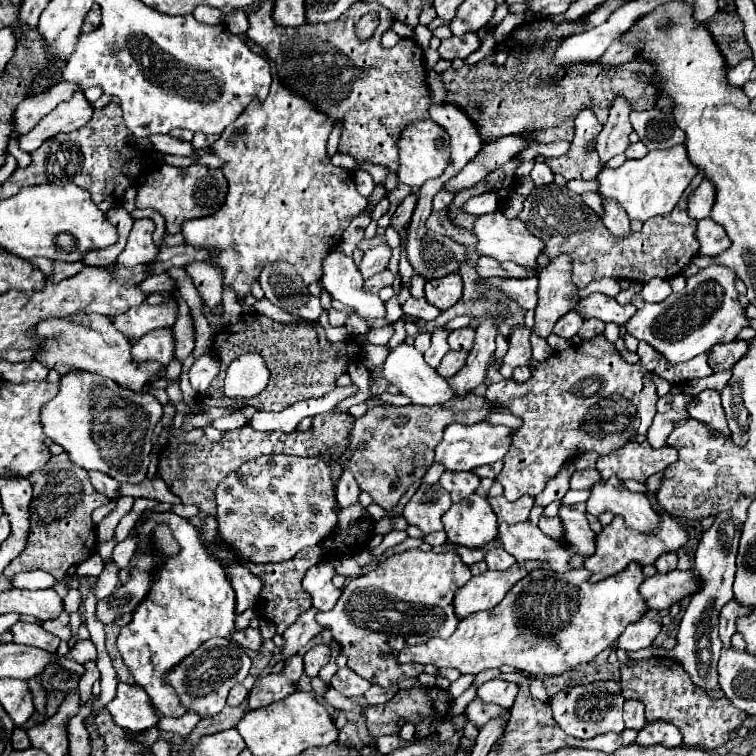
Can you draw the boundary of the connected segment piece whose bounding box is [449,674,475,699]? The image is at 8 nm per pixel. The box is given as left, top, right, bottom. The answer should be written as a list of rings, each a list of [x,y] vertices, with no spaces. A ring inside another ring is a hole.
[[[466,674],[461,675],[459,679],[452,682],[449,687],[449,693],[451,694],[452,699],[455,699],[461,696],[474,682],[475,675]]]

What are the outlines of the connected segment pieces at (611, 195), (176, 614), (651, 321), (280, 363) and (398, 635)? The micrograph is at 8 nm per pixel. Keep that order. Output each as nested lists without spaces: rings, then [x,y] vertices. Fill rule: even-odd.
[[[678,144],[666,150],[652,150],[640,160],[626,160],[620,168],[602,168],[596,176],[596,192],[604,200],[616,200],[626,210],[630,220],[646,222],[652,216],[672,212],[696,172],[698,168],[688,160],[684,144]]]
[[[152,512],[150,516],[140,518],[130,532],[130,536],[138,540],[136,554],[152,552],[156,526],[162,524],[170,528],[172,538],[178,542],[180,550],[178,554],[164,556],[162,564],[152,570],[150,592],[134,608],[132,622],[122,628],[116,646],[136,684],[140,684],[150,694],[154,708],[164,716],[180,718],[186,710],[180,706],[172,686],[162,682],[162,676],[208,638],[230,636],[236,620],[236,604],[234,590],[222,564],[210,556],[208,548],[200,540],[200,532],[190,524],[190,520],[172,512]]]
[[[710,264],[698,274],[686,278],[684,292],[670,294],[658,304],[644,304],[644,308],[636,310],[624,328],[634,338],[648,342],[668,364],[686,362],[702,352],[708,352],[714,344],[732,342],[740,328],[748,326],[744,308],[738,302],[734,280],[736,274],[730,268]]]
[[[260,314],[242,316],[238,324],[222,326],[218,330],[218,336],[214,338],[214,354],[222,362],[222,368],[220,368],[220,374],[212,380],[206,394],[202,396],[204,404],[224,406],[224,408],[232,406],[232,400],[226,398],[222,392],[226,368],[236,356],[246,354],[246,352],[256,352],[256,354],[266,356],[266,366],[270,370],[268,386],[258,396],[254,396],[254,400],[248,402],[248,406],[254,404],[256,410],[284,410],[292,406],[294,402],[308,400],[308,398],[320,398],[328,394],[330,390],[334,390],[336,378],[344,374],[346,364],[360,354],[360,346],[354,340],[348,340],[348,342],[332,344],[330,348],[320,348],[316,332],[306,324],[280,324]],[[336,352],[340,352],[338,360],[336,360]]]
[[[420,548],[406,550],[368,574],[352,578],[342,588],[336,606],[324,614],[316,614],[316,622],[332,632],[332,640],[348,658],[350,670],[366,678],[370,684],[380,684],[384,688],[398,686],[402,680],[422,674],[424,666],[400,664],[396,662],[396,652],[436,636],[448,638],[460,622],[460,616],[452,608],[454,594],[470,578],[470,566],[466,566],[458,554],[424,552]]]

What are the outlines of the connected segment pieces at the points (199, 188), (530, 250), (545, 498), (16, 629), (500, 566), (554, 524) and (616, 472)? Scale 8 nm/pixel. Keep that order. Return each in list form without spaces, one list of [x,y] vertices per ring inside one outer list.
[[[192,164],[188,168],[176,168],[176,166],[160,166],[152,170],[136,194],[136,208],[154,208],[158,210],[166,220],[166,234],[178,234],[180,224],[184,220],[210,216],[214,210],[218,210],[224,204],[226,198],[226,178],[220,170],[206,168],[200,164]]]
[[[496,210],[492,214],[476,216],[472,234],[476,236],[476,250],[478,250],[478,254],[492,256],[498,262],[510,260],[510,262],[516,262],[520,266],[532,266],[532,268],[536,268],[536,258],[538,258],[538,254],[544,248],[544,242],[540,238],[532,236],[528,232],[528,228],[524,226],[524,222],[520,222],[518,218],[516,220],[508,220],[500,210]]]
[[[570,462],[560,470],[558,478],[552,478],[552,482],[548,482],[546,490],[542,490],[542,494],[534,498],[534,506],[548,506],[550,502],[560,500],[568,492],[568,480],[570,480],[572,472],[574,472],[574,466]]]
[[[16,622],[10,628],[14,642],[16,644],[26,644],[26,646],[36,646],[48,652],[56,652],[60,638],[56,638],[54,634],[46,632],[40,624],[28,624],[28,622]]]
[[[504,548],[490,550],[484,560],[488,564],[488,570],[506,570],[506,568],[510,568],[516,562]]]
[[[556,516],[556,518],[540,518],[540,522],[538,522],[538,528],[546,534],[546,536],[550,536],[550,538],[554,538],[556,542],[560,542],[562,538],[564,538],[564,526],[562,526],[562,520]]]
[[[628,442],[620,450],[614,450],[608,456],[600,456],[596,470],[602,478],[618,476],[620,480],[632,478],[636,482],[646,482],[648,476],[658,474],[664,466],[676,462],[678,454],[670,446],[652,448],[648,442]]]

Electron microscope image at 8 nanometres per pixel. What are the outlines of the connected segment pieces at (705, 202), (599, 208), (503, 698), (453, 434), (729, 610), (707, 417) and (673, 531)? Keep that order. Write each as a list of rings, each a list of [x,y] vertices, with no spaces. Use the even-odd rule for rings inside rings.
[[[708,178],[702,180],[702,184],[688,196],[688,216],[692,220],[708,218],[714,204],[714,186]]]
[[[588,192],[588,194],[584,194],[584,196],[582,196],[582,200],[588,204],[588,208],[592,208],[592,210],[596,212],[596,216],[598,216],[598,218],[602,218],[602,214],[604,214],[604,206],[602,206],[602,200],[598,198],[598,194]]]
[[[500,678],[488,680],[478,688],[478,698],[484,702],[494,702],[502,708],[510,708],[518,694],[518,686],[514,682],[504,682]]]
[[[478,422],[472,426],[460,426],[460,424],[450,424],[444,428],[444,438],[436,446],[436,464],[444,466],[448,472],[460,472],[460,470],[474,470],[484,464],[492,464],[500,458],[510,448],[510,434],[512,428],[506,426],[492,426],[486,422]]]
[[[734,600],[728,602],[722,612],[720,612],[720,640],[722,640],[722,648],[726,650],[730,646],[730,638],[736,632],[736,618],[748,614],[750,608],[740,608],[740,604],[736,604]]]
[[[702,390],[700,394],[696,394],[696,402],[692,402],[692,406],[688,406],[688,414],[692,418],[716,428],[716,432],[720,432],[722,436],[730,434],[718,390]]]
[[[664,514],[664,520],[660,524],[660,532],[658,534],[640,534],[640,532],[634,532],[630,530],[624,520],[620,516],[614,516],[614,520],[602,528],[602,532],[596,536],[596,552],[592,556],[586,558],[584,562],[584,568],[590,570],[590,582],[600,582],[612,574],[618,574],[622,572],[630,562],[638,562],[640,566],[648,566],[648,564],[654,564],[656,558],[660,554],[666,554],[666,552],[674,552],[678,550],[680,546],[684,546],[688,540],[688,534],[684,530],[682,524],[678,524],[674,518],[670,518],[668,514]]]

